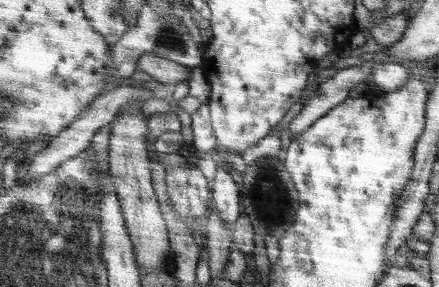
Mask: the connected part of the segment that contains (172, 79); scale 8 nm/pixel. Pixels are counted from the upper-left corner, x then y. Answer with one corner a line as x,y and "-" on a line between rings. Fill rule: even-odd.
143,53
138,59
137,69
145,71
158,81
173,87
181,81
188,82
191,78
192,68
175,63
167,58
159,57
155,53

